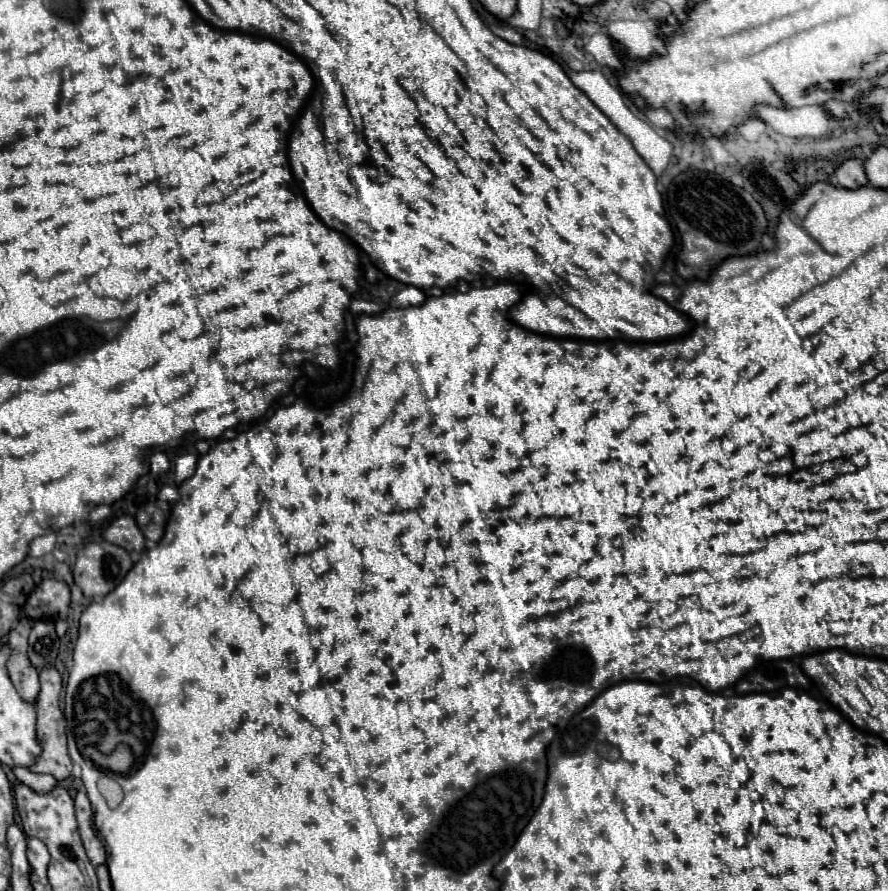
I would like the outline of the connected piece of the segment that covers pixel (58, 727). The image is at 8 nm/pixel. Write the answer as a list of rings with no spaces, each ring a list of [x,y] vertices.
[[[46,667],[40,671],[40,695],[36,699],[36,713],[38,713],[38,721],[36,721],[36,735],[38,735],[38,741],[40,741],[40,747],[42,747],[42,753],[40,757],[36,759],[34,765],[28,767],[28,771],[34,771],[34,773],[50,773],[54,775],[58,781],[70,777],[72,773],[72,761],[68,757],[68,751],[66,751],[66,719],[62,715],[62,709],[60,709],[60,691],[62,691],[62,677],[58,673],[56,667]]]

